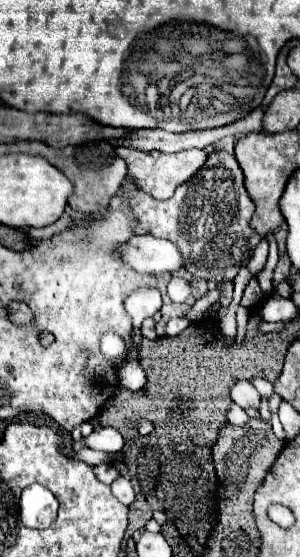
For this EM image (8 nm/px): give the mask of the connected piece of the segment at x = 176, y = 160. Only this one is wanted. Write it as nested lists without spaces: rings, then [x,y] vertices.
[[[118,147],[120,157],[128,163],[128,175],[138,183],[138,187],[146,193],[150,193],[156,199],[168,199],[174,195],[176,187],[182,185],[184,181],[188,181],[188,177],[192,177],[208,159],[208,153],[204,149],[186,149],[186,151],[178,151],[178,153],[160,153],[160,151],[138,151],[138,149],[130,149],[130,147]]]

